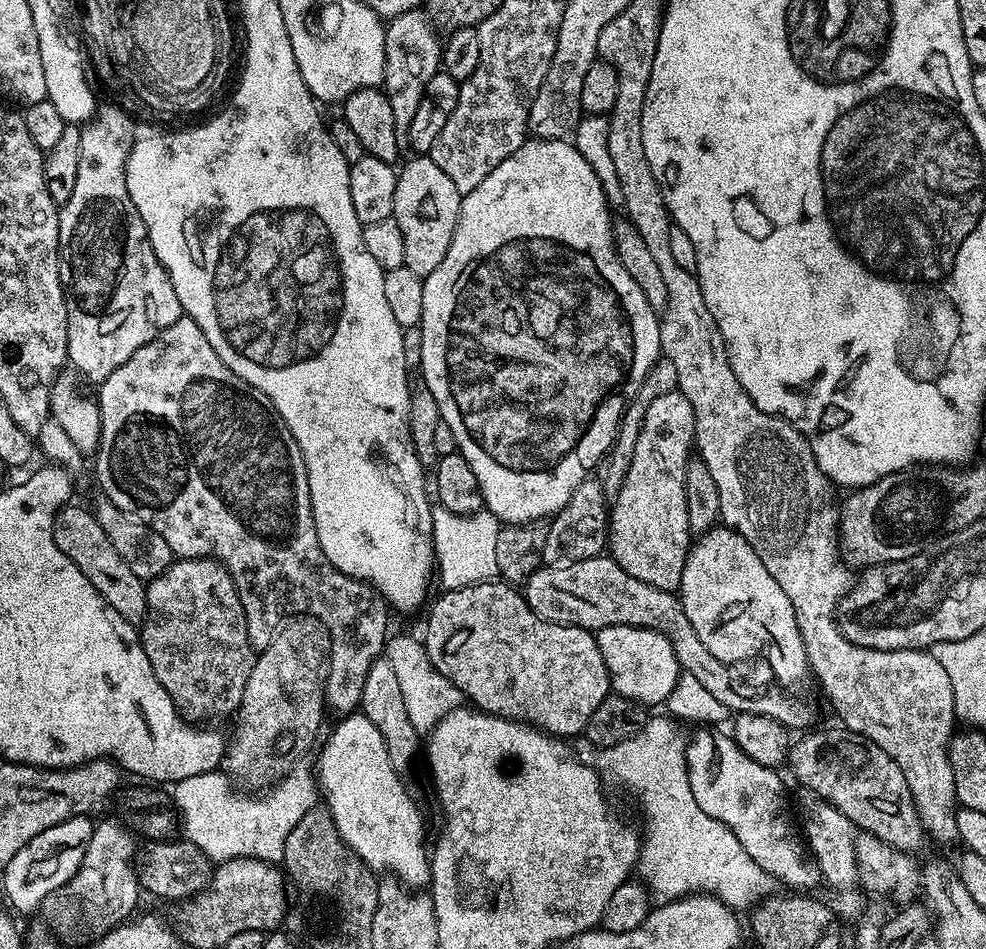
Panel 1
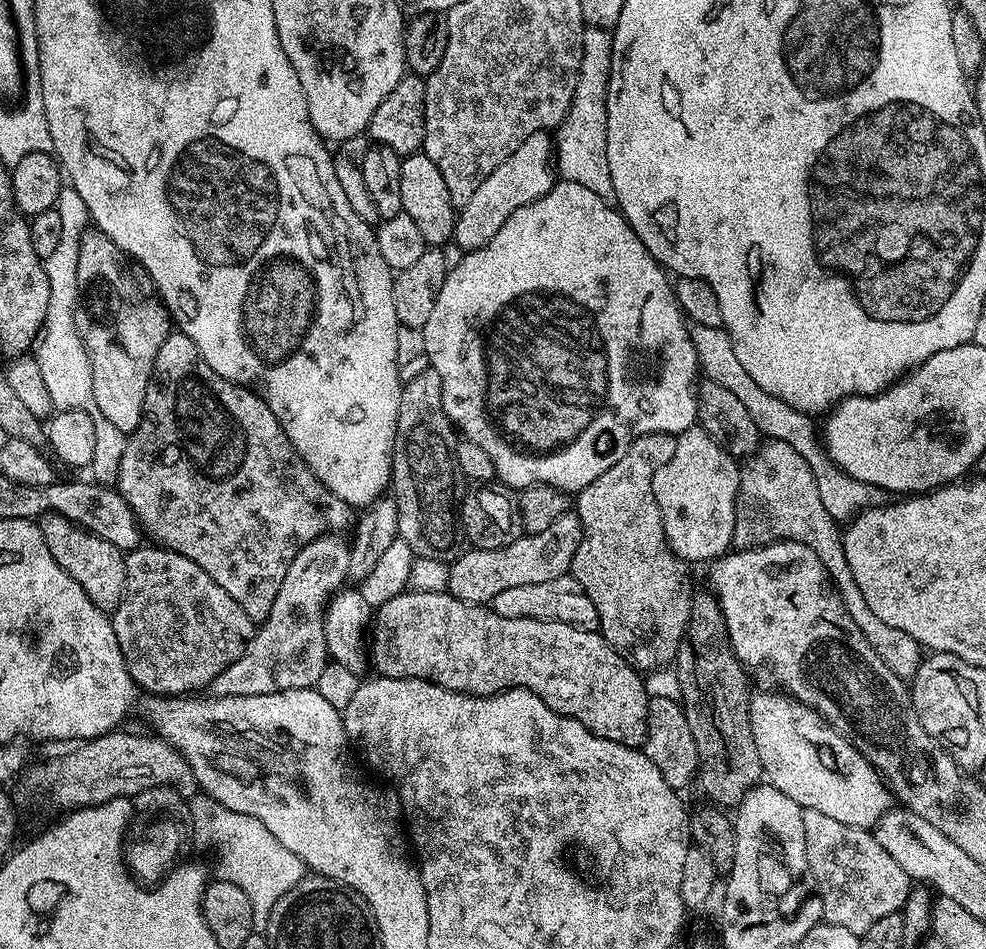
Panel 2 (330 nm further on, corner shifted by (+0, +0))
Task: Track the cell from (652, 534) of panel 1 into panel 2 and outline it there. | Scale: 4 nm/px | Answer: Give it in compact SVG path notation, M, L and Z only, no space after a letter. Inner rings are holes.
M693 426L676 436L674 454L670 462L654 474L654 498L662 514L662 526L673 554L685 562L692 560L715 561L733 547L734 526L736 525L736 495L740 485L740 470L737 461L728 451L718 446L710 434L699 426Z

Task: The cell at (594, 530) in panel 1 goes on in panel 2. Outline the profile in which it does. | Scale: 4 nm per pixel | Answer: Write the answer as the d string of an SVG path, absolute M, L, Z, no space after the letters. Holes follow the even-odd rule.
M570 510L562 518L554 518L550 526L541 532L517 535L501 548L472 548L460 556L460 560L448 564L447 591L459 600L487 605L494 594L510 590L513 586L530 586L533 582L550 582L550 578L565 575L572 567L572 559L580 545L583 526Z

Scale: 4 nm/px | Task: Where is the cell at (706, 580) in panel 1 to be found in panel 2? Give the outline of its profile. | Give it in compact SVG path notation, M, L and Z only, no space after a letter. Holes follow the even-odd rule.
M772 691L776 692L760 692L757 696L755 693L748 701L750 730L754 734L754 746L758 746L758 758L767 783L782 790L786 798L798 802L800 808L819 810L837 822L846 822L846 826L871 829L894 804L892 790L884 777L841 732L826 723L813 708L807 708L801 700L794 700L783 691Z

